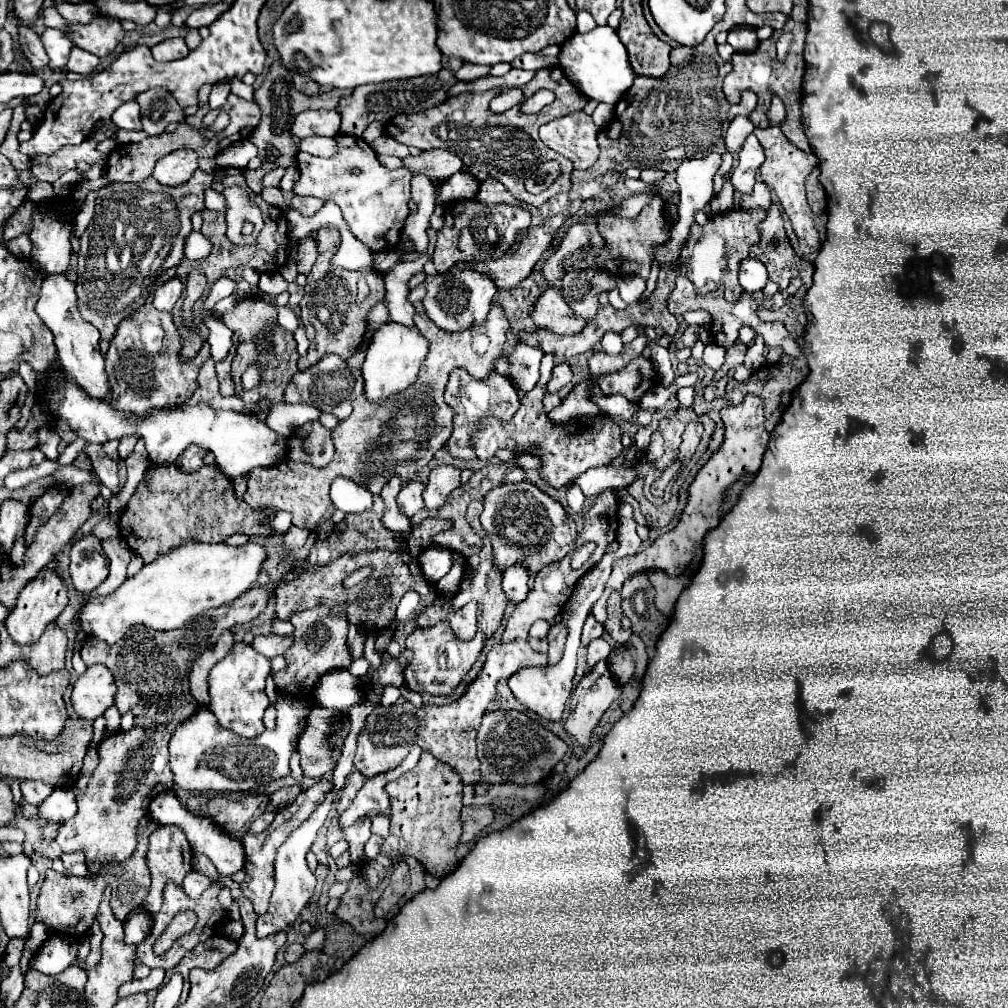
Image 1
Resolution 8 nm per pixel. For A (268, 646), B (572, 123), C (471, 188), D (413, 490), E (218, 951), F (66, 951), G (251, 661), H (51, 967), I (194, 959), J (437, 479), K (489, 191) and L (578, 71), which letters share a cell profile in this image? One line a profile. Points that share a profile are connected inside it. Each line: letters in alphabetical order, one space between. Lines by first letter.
A
B
C
D
E I
F H
G
J
K
L

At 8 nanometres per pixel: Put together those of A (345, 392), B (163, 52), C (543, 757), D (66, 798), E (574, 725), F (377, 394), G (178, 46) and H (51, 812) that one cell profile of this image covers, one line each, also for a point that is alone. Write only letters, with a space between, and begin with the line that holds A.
A
B G
C
D H
E
F

